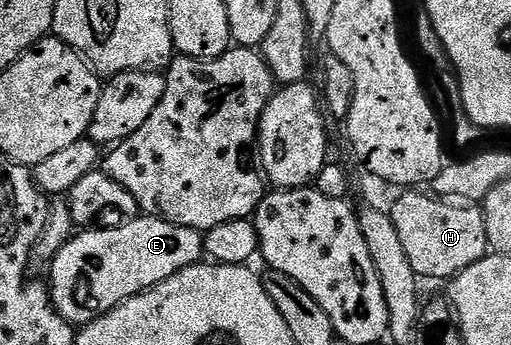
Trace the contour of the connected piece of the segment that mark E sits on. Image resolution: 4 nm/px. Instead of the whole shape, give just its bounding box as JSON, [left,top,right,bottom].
[50,215,205,327]

